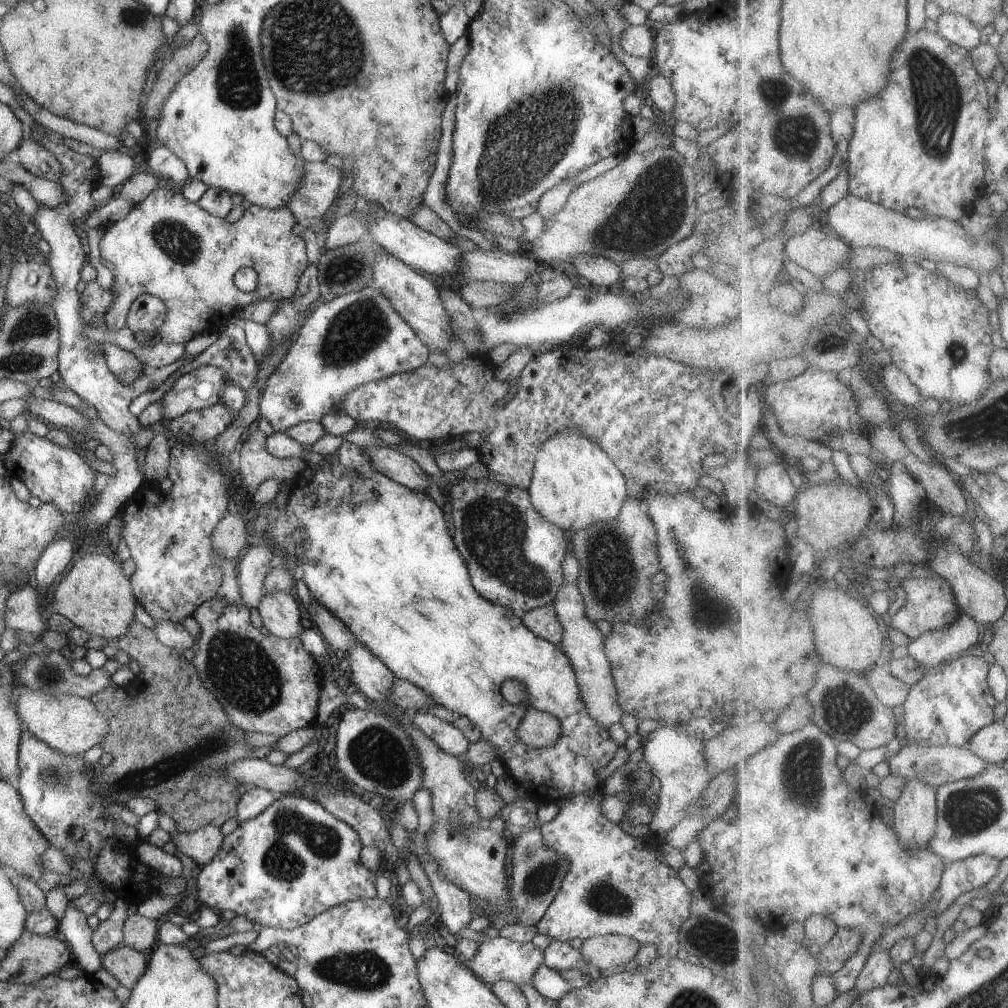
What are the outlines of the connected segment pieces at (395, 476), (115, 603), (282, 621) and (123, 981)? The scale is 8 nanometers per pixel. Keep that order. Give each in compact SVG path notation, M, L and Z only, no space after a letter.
M370 446L365 449L371 458L373 467L380 473L388 475L392 480L414 492L428 494L430 476L413 458L400 454L388 446L382 448Z
M88 548L76 556L76 564L62 582L55 586L52 602L43 603L42 612L47 615L62 614L90 635L102 637L110 643L117 641L136 620L134 612L139 602L133 593L130 579L124 574L119 559L110 559L106 554L97 554L94 549Z
M264 590L257 609L271 635L283 639L300 639L306 630L302 627L302 618L305 616L302 604L290 593L274 591L266 595Z
M122 945L101 956L101 968L110 972L120 985L132 988L148 966L146 954Z

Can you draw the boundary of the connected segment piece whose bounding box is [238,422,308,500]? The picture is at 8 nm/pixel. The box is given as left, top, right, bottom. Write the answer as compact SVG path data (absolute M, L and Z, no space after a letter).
M254 422L252 428L248 431L248 438L242 443L240 448L240 466L239 474L241 476L243 487L249 492L249 497L252 500L252 496L257 491L259 485L268 480L274 478L279 481L294 480L299 474L307 467L302 457L290 457L285 459L279 459L272 456L265 447L265 434L258 429L257 422Z

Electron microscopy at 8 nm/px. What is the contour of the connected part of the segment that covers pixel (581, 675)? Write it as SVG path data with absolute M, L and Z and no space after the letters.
M565 581L556 593L552 606L563 626L563 639L560 647L571 662L586 710L592 720L608 729L612 724L620 722L623 710L619 705L617 688L610 672L610 663L605 655L604 635L589 618L586 618L582 595L577 586Z

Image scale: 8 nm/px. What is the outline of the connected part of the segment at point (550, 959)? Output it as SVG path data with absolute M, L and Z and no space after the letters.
M552 939L543 951L543 962L548 965L548 968L558 972L578 967L580 970L586 971L587 975L592 975L594 979L601 976L601 971L588 965L582 958L580 951L570 946L568 941L562 942Z

